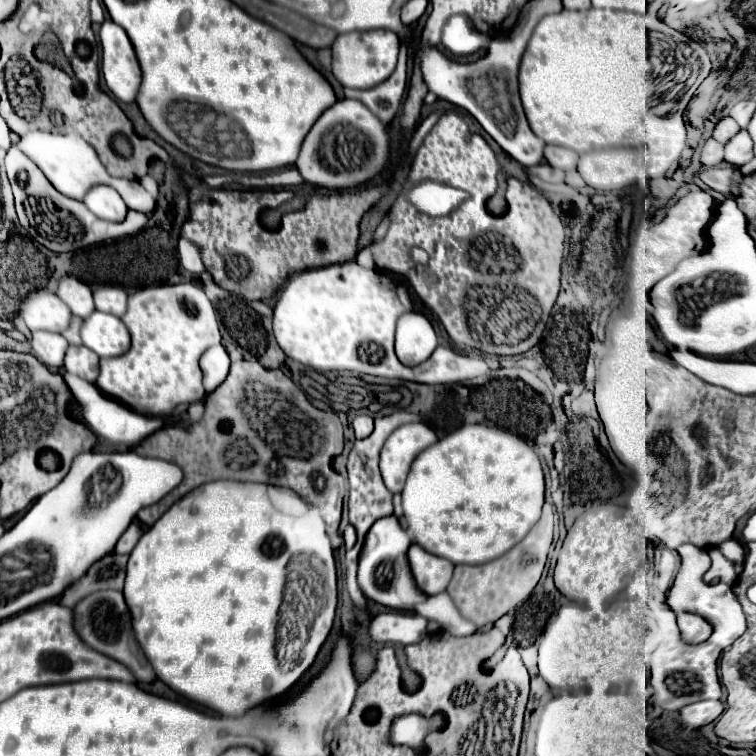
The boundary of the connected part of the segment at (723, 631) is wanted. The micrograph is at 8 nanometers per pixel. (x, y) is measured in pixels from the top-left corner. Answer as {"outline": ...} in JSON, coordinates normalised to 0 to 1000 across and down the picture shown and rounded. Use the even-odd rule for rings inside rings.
{"outline":[[[901,721],[896,726],[896,731],[901,734],[901,753],[898,753],[896,766],[893,766],[893,774],[885,782],[882,800],[893,811],[896,808],[919,808],[933,821],[938,821],[940,829],[943,829],[940,848],[954,851],[954,853],[972,851],[985,837],[988,827],[985,827],[985,813],[980,808],[980,800],[978,800],[975,790],[970,787],[968,776],[954,770],[935,774],[930,769],[930,761],[940,750],[940,739],[938,739],[938,734],[935,734],[933,726],[925,726],[919,721]]]}

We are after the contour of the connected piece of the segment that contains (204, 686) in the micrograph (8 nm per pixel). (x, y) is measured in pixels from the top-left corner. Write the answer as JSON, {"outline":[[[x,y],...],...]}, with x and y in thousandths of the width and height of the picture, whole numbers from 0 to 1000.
{"outline":[[[279,636],[266,642],[255,649],[255,665],[250,671],[226,668],[224,676],[197,700],[189,705],[179,726],[173,729],[168,745],[168,766],[165,766],[165,795],[176,816],[176,835],[179,843],[194,866],[197,877],[202,880],[205,893],[224,906],[237,919],[266,930],[292,946],[321,946],[329,940],[324,935],[324,909],[335,909],[335,882],[345,877],[345,882],[361,882],[364,866],[364,848],[366,848],[366,798],[372,798],[372,782],[377,776],[377,750],[385,739],[382,729],[377,729],[377,718],[382,718],[382,708],[388,708],[388,692],[377,692],[372,687],[372,673],[364,671],[361,660],[356,657],[356,642],[348,639],[316,639],[316,636]]]}

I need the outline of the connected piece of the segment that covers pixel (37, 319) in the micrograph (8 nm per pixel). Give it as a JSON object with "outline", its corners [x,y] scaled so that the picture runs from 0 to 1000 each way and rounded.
{"outline":[[[60,382],[36,390],[33,401],[28,401],[25,414],[41,438],[57,435],[83,440],[94,425],[94,411],[89,409],[89,403],[73,388],[65,388]]]}

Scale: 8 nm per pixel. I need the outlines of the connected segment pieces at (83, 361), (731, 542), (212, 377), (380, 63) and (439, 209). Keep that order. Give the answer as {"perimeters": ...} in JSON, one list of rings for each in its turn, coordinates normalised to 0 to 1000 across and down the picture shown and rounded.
{"perimeters":[[[[94,456],[89,462],[83,485],[89,493],[97,493],[118,507],[126,507],[126,501],[131,496],[131,472],[110,456]]],[[[964,710],[962,716],[951,718],[948,726],[951,726],[970,747],[983,747],[983,745],[985,745],[985,726],[983,726],[983,721],[980,721],[972,710]]],[[[287,456],[287,459],[279,459],[269,467],[263,483],[269,491],[271,517],[279,520],[303,493],[303,470],[292,456]]],[[[496,38],[496,41],[467,41],[446,46],[440,57],[440,99],[454,115],[467,118],[488,118],[504,107],[509,107],[520,89],[525,86],[525,70],[528,70],[528,49],[520,41],[512,38]]],[[[554,239],[536,250],[538,266],[560,284],[589,287],[599,282],[615,263],[610,250],[578,242],[578,239]]]]}

